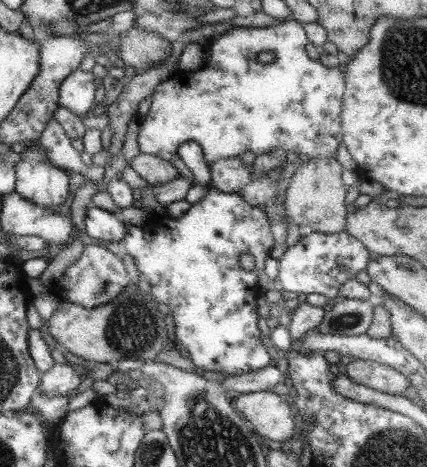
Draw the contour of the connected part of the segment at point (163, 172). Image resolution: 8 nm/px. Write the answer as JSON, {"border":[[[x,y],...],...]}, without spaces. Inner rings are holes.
{"border":[[[144,152],[134,157],[130,166],[147,180],[147,184],[153,186],[166,184],[179,177],[177,168],[170,161],[162,160],[151,154],[144,154]]]}

